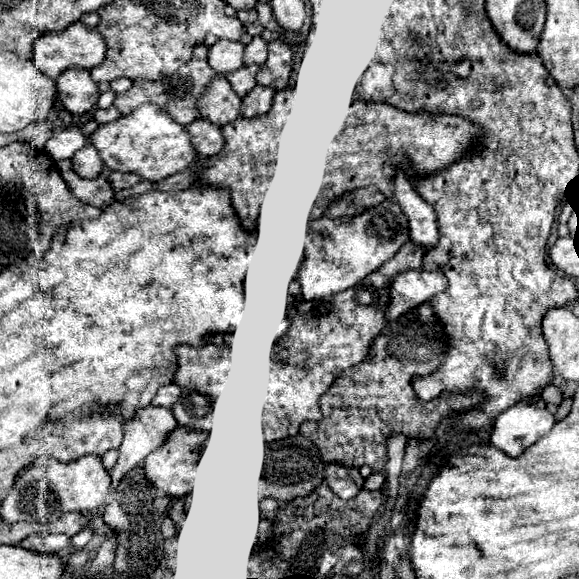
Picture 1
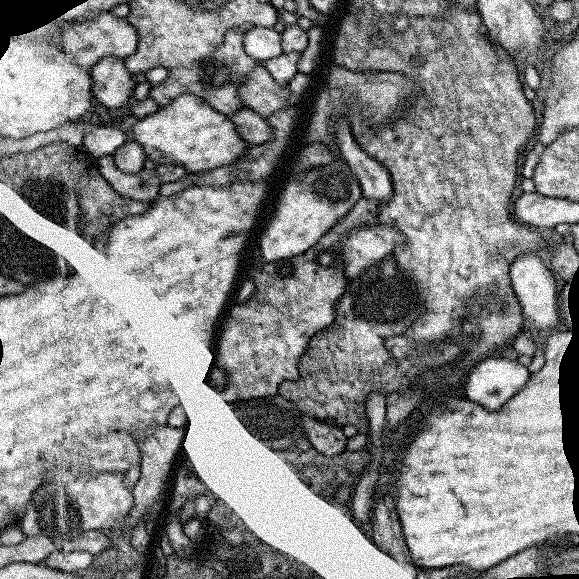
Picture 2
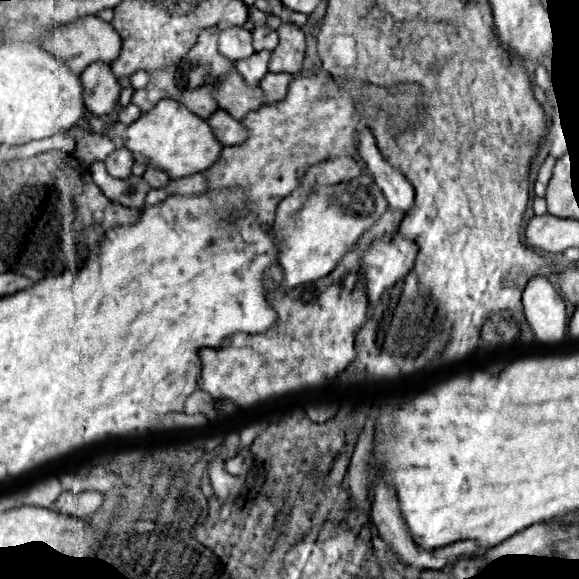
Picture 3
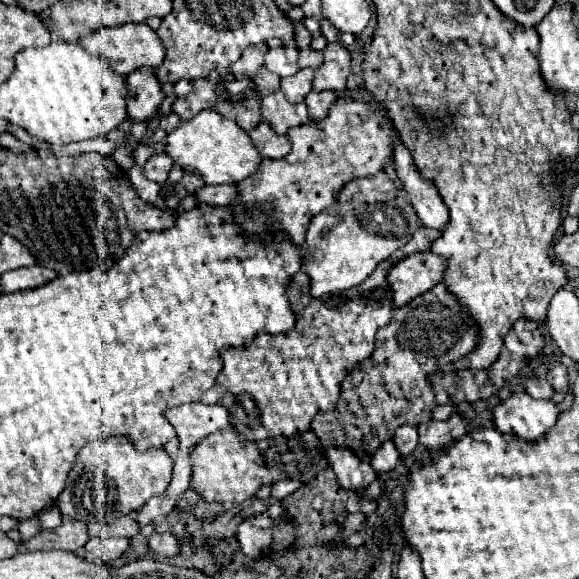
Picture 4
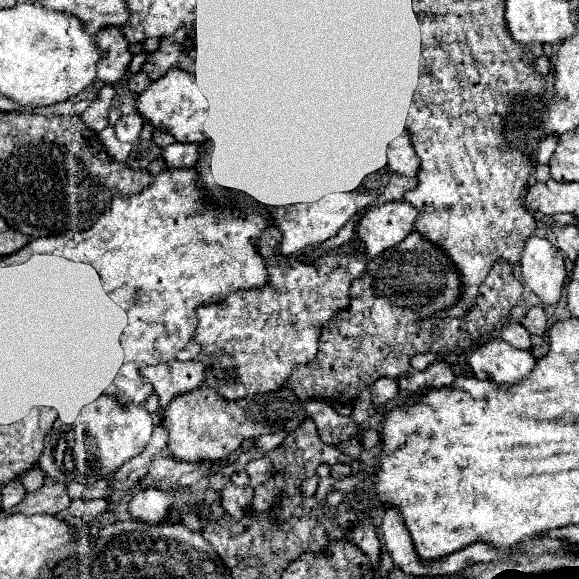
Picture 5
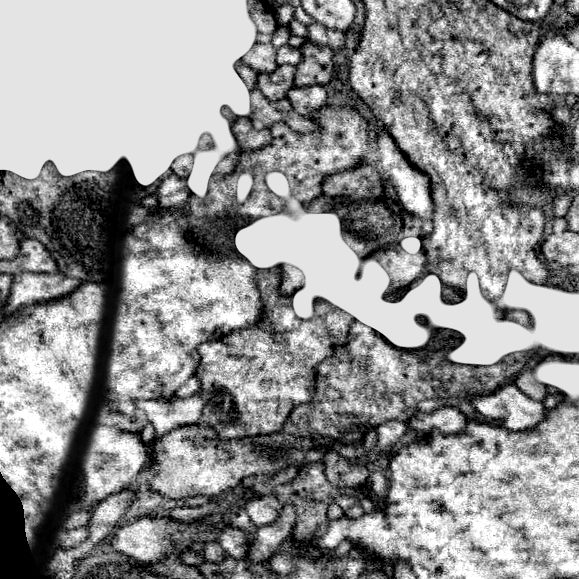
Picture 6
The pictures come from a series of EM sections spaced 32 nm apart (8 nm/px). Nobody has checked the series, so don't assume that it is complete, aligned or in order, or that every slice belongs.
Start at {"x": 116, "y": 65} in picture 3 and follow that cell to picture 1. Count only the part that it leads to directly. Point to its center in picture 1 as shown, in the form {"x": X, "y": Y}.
{"x": 165, "y": 10}

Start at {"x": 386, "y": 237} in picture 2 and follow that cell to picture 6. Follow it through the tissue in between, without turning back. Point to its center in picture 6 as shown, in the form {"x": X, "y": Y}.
{"x": 394, "y": 267}

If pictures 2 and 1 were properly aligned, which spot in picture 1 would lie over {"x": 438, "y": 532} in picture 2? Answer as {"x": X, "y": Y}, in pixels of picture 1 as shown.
{"x": 450, "y": 573}

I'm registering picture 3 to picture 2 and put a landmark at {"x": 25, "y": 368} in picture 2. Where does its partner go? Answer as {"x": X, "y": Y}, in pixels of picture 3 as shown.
{"x": 39, "y": 369}

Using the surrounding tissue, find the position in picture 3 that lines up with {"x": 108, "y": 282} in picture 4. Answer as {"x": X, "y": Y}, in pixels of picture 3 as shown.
{"x": 80, "y": 288}

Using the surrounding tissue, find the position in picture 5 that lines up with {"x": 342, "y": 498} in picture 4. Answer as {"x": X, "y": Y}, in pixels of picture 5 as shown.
{"x": 323, "y": 452}

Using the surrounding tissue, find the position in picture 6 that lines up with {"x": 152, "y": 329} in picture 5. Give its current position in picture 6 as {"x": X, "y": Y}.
{"x": 153, "y": 364}

